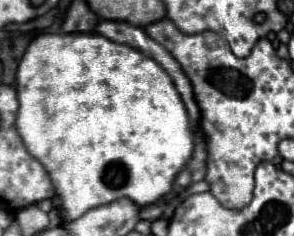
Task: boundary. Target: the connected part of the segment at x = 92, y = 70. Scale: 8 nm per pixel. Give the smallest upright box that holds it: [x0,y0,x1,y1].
[16,34,194,220]

